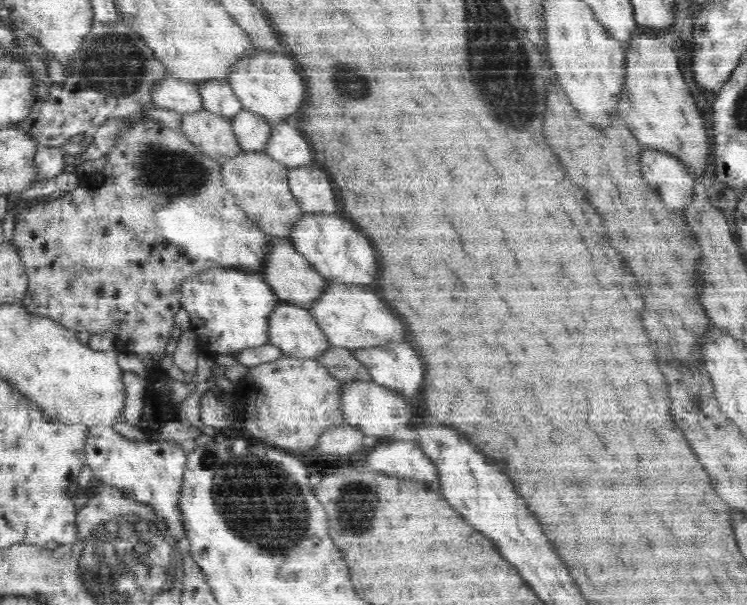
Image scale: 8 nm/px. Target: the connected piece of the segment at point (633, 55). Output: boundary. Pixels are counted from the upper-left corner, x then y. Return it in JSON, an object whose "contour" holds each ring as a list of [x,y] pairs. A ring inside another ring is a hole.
{"contour":[[[638,27],[637,37],[626,47],[627,85],[625,95],[619,104],[619,118],[626,125],[632,135],[638,140],[643,151],[662,152],[676,157],[690,172],[694,172],[696,178],[700,178],[706,172],[708,156],[710,156],[710,136],[704,116],[700,114],[700,108],[692,96],[690,86],[686,84],[684,76],[678,65],[678,58],[668,40],[662,37],[650,37],[642,33]]]}

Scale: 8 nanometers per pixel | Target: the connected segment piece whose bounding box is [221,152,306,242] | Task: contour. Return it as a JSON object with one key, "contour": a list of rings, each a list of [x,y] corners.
{"contour":[[[244,152],[221,166],[226,189],[235,197],[236,204],[247,217],[263,227],[276,239],[290,241],[293,228],[306,212],[290,191],[290,168],[265,153]]]}

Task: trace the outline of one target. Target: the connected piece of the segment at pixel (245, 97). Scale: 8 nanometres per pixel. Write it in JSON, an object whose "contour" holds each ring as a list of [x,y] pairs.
{"contour":[[[260,51],[252,59],[244,59],[237,64],[234,71],[226,80],[232,85],[236,96],[243,104],[243,110],[263,116],[266,123],[273,128],[280,124],[286,124],[288,118],[306,104],[306,82],[300,74],[296,62],[288,55],[264,54]]]}

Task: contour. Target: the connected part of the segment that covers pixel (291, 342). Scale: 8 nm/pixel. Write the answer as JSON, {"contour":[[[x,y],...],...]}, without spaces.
{"contour":[[[282,302],[276,307],[269,335],[270,343],[298,358],[316,359],[332,348],[312,309],[292,303]]]}

